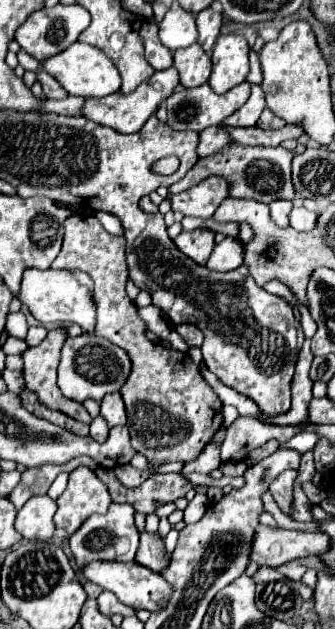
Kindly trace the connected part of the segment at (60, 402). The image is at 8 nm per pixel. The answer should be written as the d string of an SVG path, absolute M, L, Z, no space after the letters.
M57 327L57 329L53 329L53 331L47 333L47 337L43 339L41 345L37 345L37 347L29 347L29 349L23 353L23 361L25 361L25 365L23 365L25 387L27 387L29 391L37 393L39 401L41 401L45 407L55 409L55 411L61 411L61 413L65 413L65 415L69 415L69 417L73 417L73 419L77 419L77 421L89 423L91 417L89 417L87 409L83 407L83 403L77 403L77 401L73 401L73 399L67 399L67 397L59 391L59 387L57 387L59 353L61 353L61 347L63 347L65 341L67 341L67 331L65 331L63 327Z

